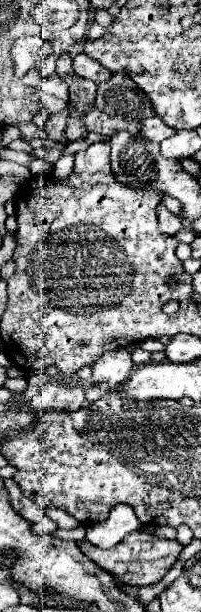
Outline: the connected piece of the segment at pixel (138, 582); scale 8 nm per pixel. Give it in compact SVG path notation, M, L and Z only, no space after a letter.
M135 530L127 534L117 546L105 550L95 544L89 544L87 540L79 542L79 548L103 570L113 574L121 584L131 584L131 586L145 586L145 584L155 584L159 582L179 560L179 554L183 552L183 544L177 540L165 540L159 538L157 534L149 534L143 530Z

